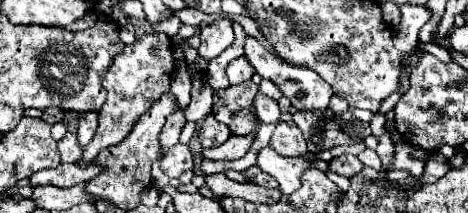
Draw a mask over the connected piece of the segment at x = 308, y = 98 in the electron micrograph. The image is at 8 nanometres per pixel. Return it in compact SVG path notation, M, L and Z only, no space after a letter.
M247 35L245 41L245 57L247 61L255 67L255 71L265 77L271 79L275 83L279 83L281 91L285 97L289 97L291 105L295 107L295 111L315 111L315 109L327 109L329 99L333 97L333 89L327 85L327 81L323 81L323 77L319 77L315 71L307 69L307 67L295 67L289 65L285 61L279 61L273 53L269 53L265 47L261 47L261 43L257 39L253 39L251 35Z

